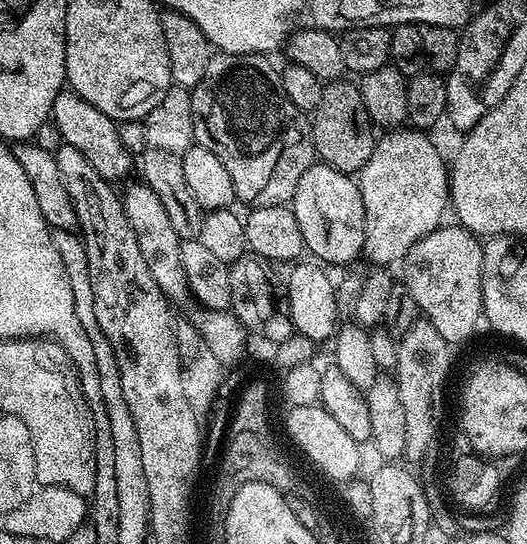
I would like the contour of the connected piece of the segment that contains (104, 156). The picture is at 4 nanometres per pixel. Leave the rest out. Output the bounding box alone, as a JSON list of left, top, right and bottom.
[51,88,134,180]

